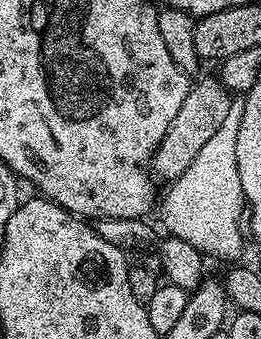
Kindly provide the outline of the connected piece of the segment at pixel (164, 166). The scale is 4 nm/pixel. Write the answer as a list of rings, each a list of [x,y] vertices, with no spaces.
[[[217,78],[195,82],[184,97],[184,105],[180,105],[172,125],[168,125],[168,133],[164,135],[164,141],[160,141],[156,149],[152,160],[153,174],[159,180],[160,178],[166,179],[165,181],[179,179],[184,169],[188,169],[188,165],[196,161],[196,153],[200,153],[200,148],[216,134],[216,129],[220,129],[220,125],[224,125],[224,116],[228,113],[231,102],[231,92],[227,91]]]

